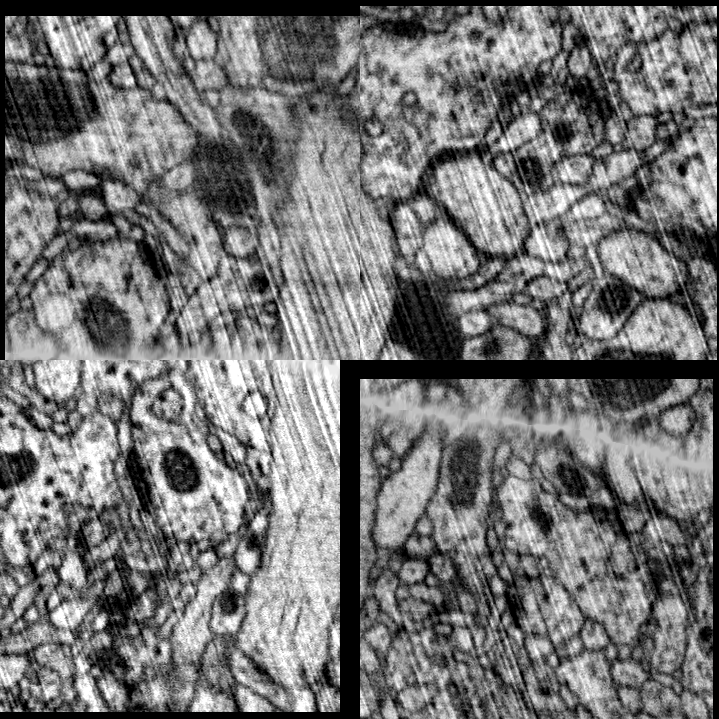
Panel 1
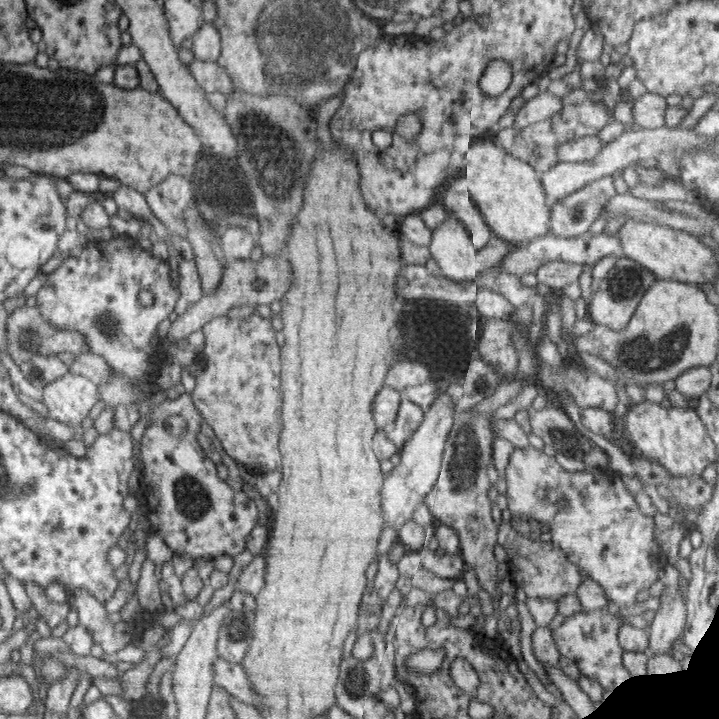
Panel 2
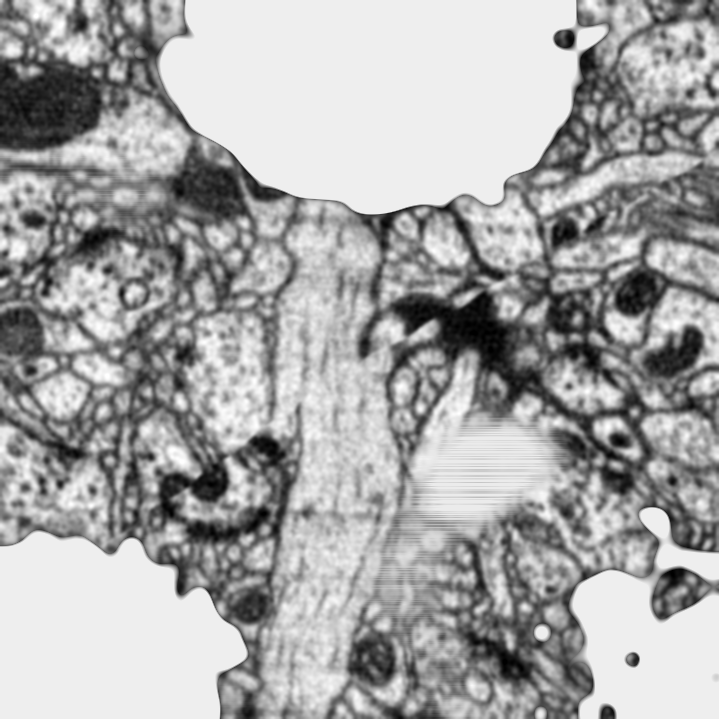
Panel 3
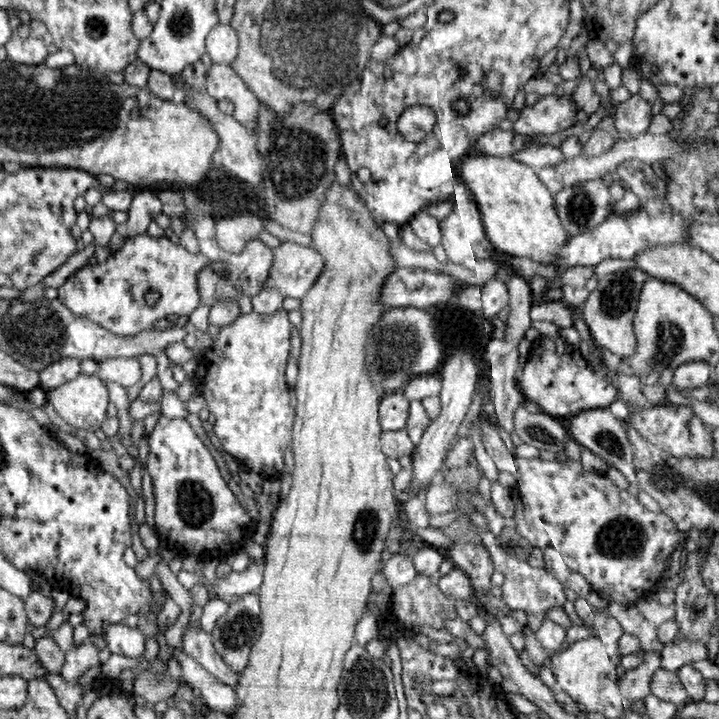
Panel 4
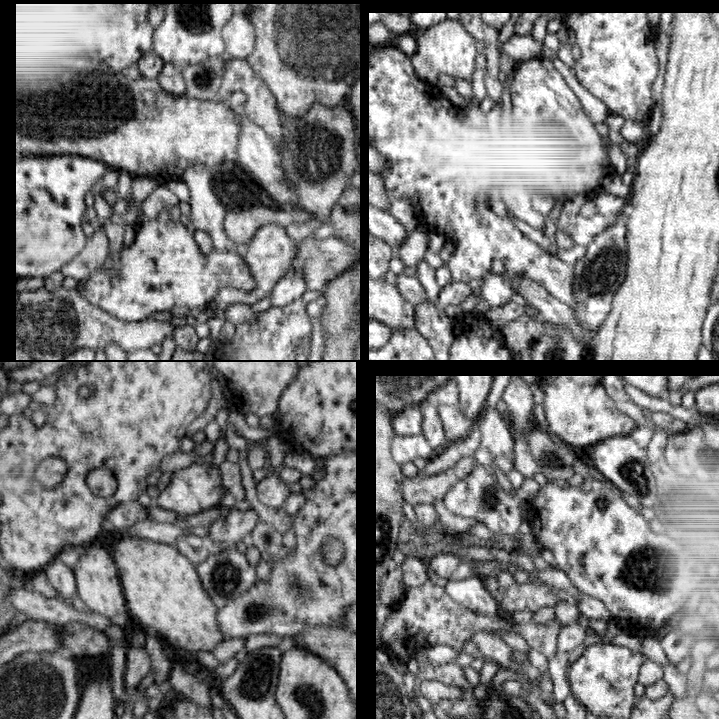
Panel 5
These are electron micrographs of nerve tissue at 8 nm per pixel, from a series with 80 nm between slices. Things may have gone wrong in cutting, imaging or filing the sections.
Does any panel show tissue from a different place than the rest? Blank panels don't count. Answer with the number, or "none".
none

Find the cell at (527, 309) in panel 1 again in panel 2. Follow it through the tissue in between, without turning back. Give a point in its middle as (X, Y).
(509, 286)

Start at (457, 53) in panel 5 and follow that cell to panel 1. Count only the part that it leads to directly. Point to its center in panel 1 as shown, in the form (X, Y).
(60, 373)

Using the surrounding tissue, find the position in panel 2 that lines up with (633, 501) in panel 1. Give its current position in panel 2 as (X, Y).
(635, 466)

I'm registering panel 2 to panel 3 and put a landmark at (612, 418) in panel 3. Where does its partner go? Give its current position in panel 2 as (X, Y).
(601, 413)

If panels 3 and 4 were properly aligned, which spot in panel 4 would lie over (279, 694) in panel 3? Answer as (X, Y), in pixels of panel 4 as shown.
(269, 717)

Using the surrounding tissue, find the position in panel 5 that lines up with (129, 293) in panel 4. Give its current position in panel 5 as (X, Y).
(140, 284)

